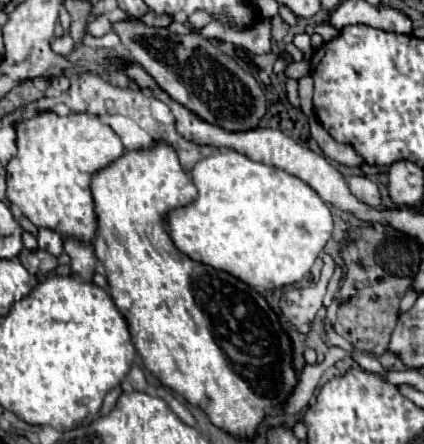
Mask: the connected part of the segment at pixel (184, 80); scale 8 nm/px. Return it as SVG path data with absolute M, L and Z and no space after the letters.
M138 18L114 22L112 30L120 36L120 42L130 52L132 60L138 62L162 90L196 112L202 120L226 130L252 130L262 120L266 112L262 86L212 40L202 38L196 32L180 36L166 28L148 26Z

